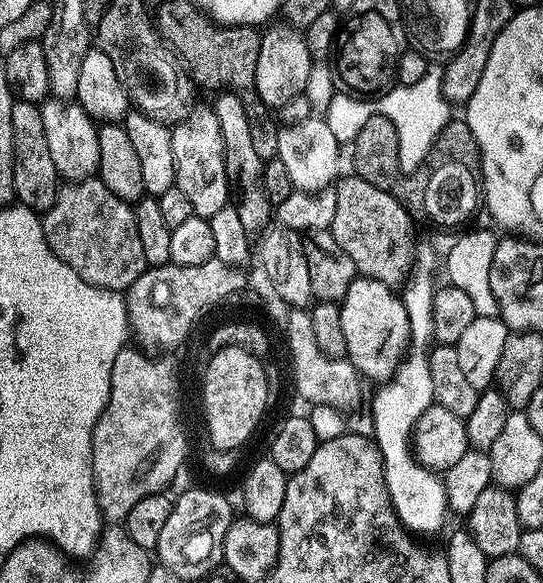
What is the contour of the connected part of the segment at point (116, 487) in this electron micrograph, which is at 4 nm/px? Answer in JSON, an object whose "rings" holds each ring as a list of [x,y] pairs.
{"rings":[[[123,353],[116,355],[116,363],[112,363],[112,379],[110,380],[110,394],[108,395],[108,403],[104,407],[104,411],[100,415],[100,419],[94,428],[92,435],[92,467],[94,468],[94,486],[96,487],[96,495],[98,496],[98,506],[102,509],[102,516],[107,522],[118,521],[125,522],[126,516],[132,507],[136,507],[136,503],[140,503],[140,499],[144,499],[153,493],[161,493],[167,487],[173,486],[170,480],[170,472],[172,467],[177,467],[180,460],[180,434],[178,434],[178,417],[176,411],[172,407],[172,375],[170,373],[169,363],[155,363],[154,361],[141,361],[138,353]]]}

